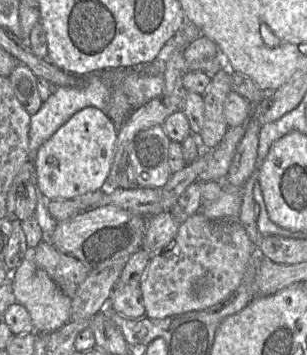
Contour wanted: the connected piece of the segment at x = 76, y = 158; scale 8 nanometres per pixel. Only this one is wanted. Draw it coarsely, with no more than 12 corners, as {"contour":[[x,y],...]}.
{"contour":[[85,107],[37,151],[50,200],[101,189],[118,129]]}

